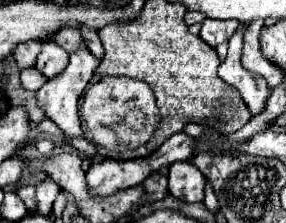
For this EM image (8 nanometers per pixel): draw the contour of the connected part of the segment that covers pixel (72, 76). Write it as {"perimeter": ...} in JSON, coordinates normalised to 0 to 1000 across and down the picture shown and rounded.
{"perimeter":[[[276,215],[269,233],[241,242],[241,296],[227,305],[227,323],[199,332],[192,350],[178,350],[129,413],[129,448],[136,448],[143,484],[157,493],[157,520],[171,520],[234,610],[290,610],[283,538],[276,538],[276,502],[269,502],[269,448],[276,448],[283,413],[297,404],[304,368],[318,359],[318,341],[325,341],[339,296],[346,296],[346,269],[304,215]]]}

